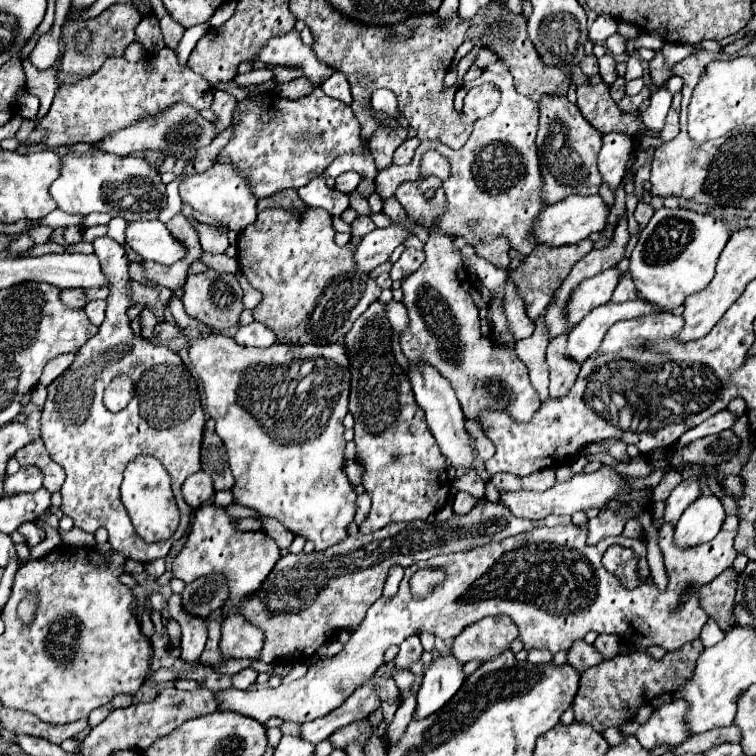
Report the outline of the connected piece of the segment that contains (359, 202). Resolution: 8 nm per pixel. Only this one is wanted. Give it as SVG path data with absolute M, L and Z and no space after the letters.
M355 190L355 198L349 198L349 206L357 212L357 214L369 214L369 204L367 200Z

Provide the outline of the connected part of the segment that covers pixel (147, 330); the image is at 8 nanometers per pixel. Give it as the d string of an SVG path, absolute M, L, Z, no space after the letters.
M149 308L141 310L139 318L141 318L141 336L149 340L149 338L153 336L153 328L155 328L155 324L157 324L157 318L153 316L153 312L151 312Z

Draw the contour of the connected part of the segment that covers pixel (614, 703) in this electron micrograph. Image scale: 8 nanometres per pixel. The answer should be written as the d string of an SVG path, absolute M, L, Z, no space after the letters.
M695 640L675 652L667 652L661 660L655 660L645 650L635 650L625 656L603 660L601 664L585 670L581 676L579 692L573 700L575 722L591 724L599 734L611 726L621 728L625 722L635 720L637 710L653 698L683 688L683 684L693 676L695 662L701 652L703 644L701 640Z

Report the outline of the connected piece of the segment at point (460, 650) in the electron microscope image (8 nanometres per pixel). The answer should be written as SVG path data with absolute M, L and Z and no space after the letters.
M489 616L477 624L469 624L451 646L451 654L461 662L487 662L509 650L509 644L519 636L519 628L509 616Z

